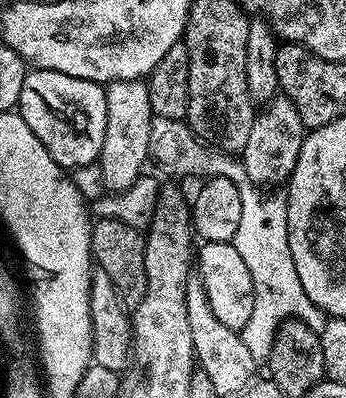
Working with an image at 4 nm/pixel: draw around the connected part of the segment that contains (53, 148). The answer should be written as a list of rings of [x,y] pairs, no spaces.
[[[29,69],[25,73],[17,107],[31,133],[43,141],[47,153],[51,153],[60,167],[72,169],[100,160],[107,133],[107,97],[102,84],[67,77],[67,73]]]

